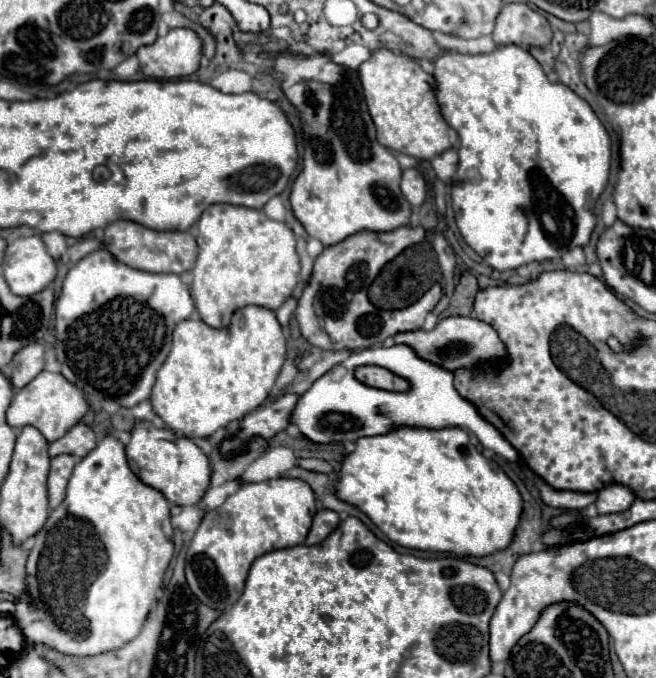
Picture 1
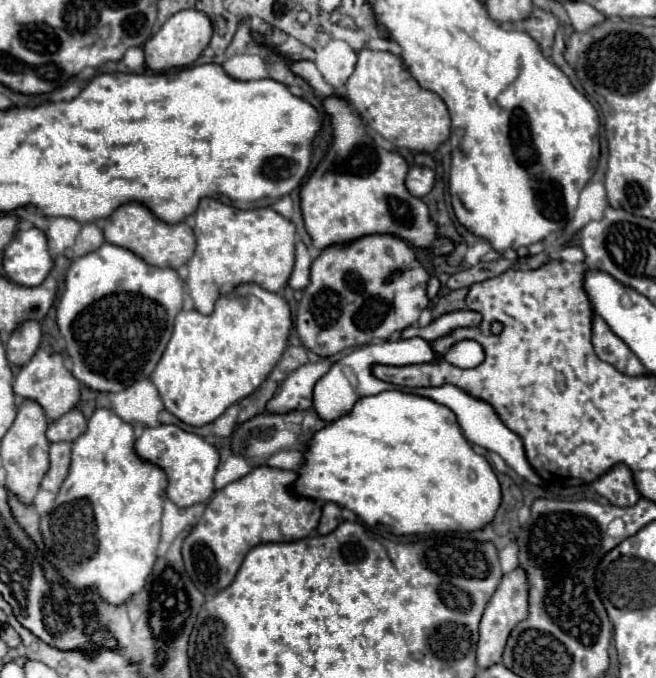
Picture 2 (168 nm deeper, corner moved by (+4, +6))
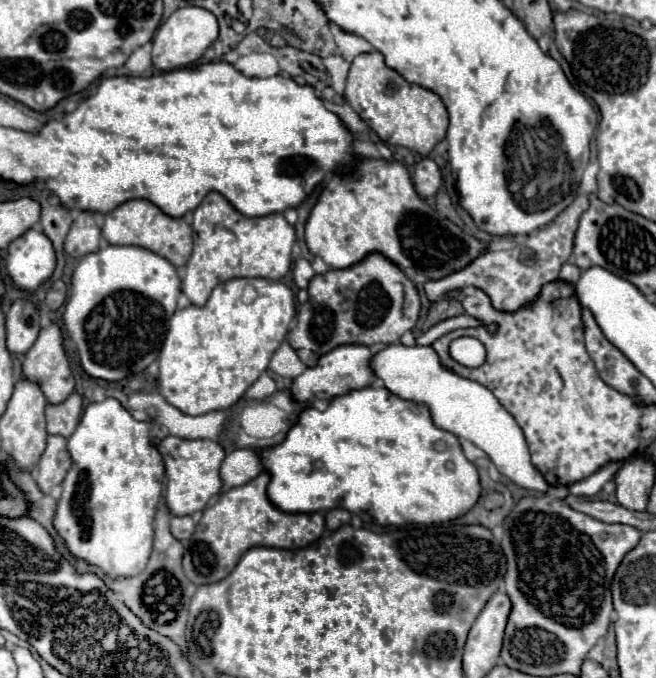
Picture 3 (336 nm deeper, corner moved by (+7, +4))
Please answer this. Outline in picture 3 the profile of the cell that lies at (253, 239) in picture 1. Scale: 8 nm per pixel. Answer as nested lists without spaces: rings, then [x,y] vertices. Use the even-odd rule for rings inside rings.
[[[210,192],[194,210],[194,250],[186,264],[182,292],[194,306],[204,306],[216,284],[232,278],[282,280],[292,264],[294,228],[282,214],[262,218],[242,216],[222,194]]]

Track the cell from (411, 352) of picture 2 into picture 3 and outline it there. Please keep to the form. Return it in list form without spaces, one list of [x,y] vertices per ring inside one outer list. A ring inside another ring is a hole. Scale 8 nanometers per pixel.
[[[390,344],[378,350],[368,364],[376,374],[376,378],[380,378],[392,394],[404,400],[426,404],[438,428],[448,430],[454,436],[464,438],[482,448],[496,464],[496,468],[514,484],[536,492],[548,490],[546,480],[530,462],[530,452],[526,448],[524,434],[516,424],[516,420],[502,408],[502,404],[488,388],[442,368],[442,364],[438,364],[438,354],[434,352],[432,346]]]

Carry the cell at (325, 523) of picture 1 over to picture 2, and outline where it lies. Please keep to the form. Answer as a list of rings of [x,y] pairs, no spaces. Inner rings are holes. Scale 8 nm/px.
[[[329,502],[329,504],[323,506],[323,516],[321,516],[321,522],[319,522],[317,532],[319,532],[319,534],[329,534],[329,532],[333,532],[341,522],[343,522],[341,508],[339,508],[337,504]]]

